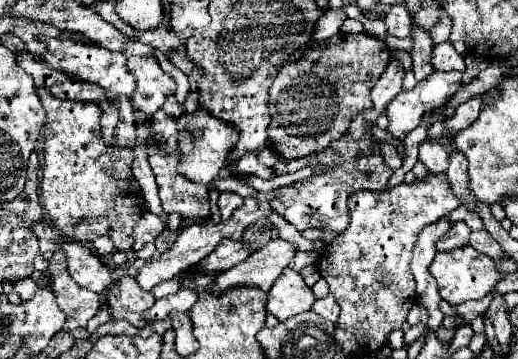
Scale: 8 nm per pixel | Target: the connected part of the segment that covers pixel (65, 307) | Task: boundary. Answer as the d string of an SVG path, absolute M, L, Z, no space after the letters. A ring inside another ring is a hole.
M56 251L52 255L48 271L58 307L64 311L66 317L78 321L80 327L86 327L88 319L92 319L100 309L100 295L74 283L74 279L66 271L66 257L62 255L62 251Z

